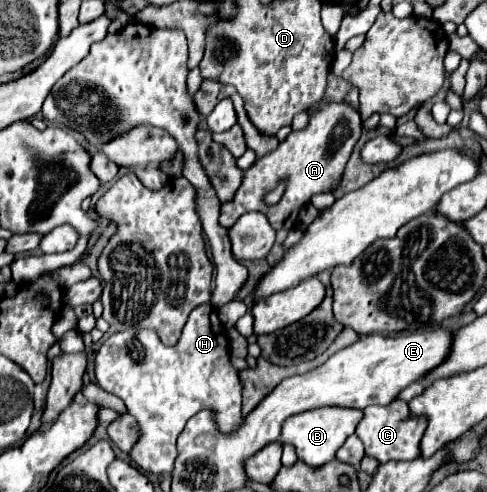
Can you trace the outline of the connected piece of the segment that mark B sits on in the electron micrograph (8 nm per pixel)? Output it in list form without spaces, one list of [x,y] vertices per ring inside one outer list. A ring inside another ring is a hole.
[[[320,407],[314,411],[304,411],[292,415],[282,425],[280,441],[288,443],[296,449],[300,461],[310,467],[322,467],[324,463],[334,459],[334,453],[344,445],[344,441],[356,431],[358,421],[362,419],[362,411],[356,409],[342,409],[342,407]]]

